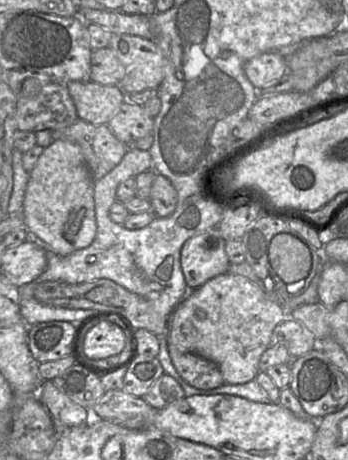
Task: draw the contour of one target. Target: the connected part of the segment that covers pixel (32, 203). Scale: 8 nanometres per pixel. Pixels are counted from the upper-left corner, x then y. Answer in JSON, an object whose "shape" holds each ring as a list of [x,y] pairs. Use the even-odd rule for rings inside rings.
{"shape":[[[64,139],[53,140],[29,173],[23,216],[31,237],[47,251],[60,256],[88,247],[97,232],[94,182],[80,146]]]}

